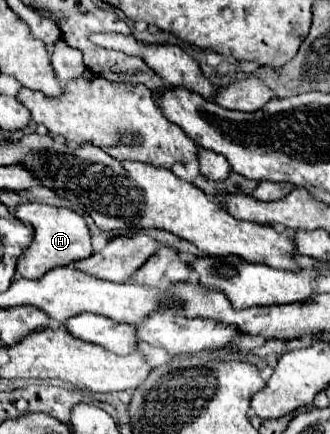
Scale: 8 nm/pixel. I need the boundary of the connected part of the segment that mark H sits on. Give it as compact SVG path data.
M24 202L24 204L20 204L16 208L16 218L20 218L20 220L24 220L24 222L34 226L34 240L20 254L18 266L16 266L16 270L24 278L40 278L52 268L72 264L76 260L88 258L92 254L88 224L74 210L56 208L56 206L48 206L48 204L40 204L40 202Z

